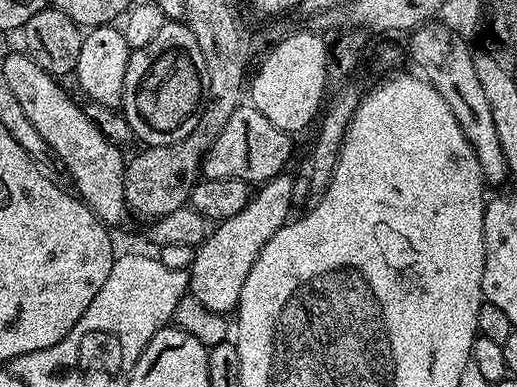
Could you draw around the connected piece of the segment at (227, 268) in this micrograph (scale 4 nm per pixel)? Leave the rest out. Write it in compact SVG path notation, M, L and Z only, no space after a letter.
M283 172L276 178L263 183L253 193L252 198L230 220L222 220L211 227L210 233L195 251L192 265L188 270L188 288L191 297L197 298L210 312L228 316L240 305L242 288L246 284L246 276L250 276L250 268L254 268L254 260L262 252L262 248L289 221L288 213L294 209L292 201L293 175Z

